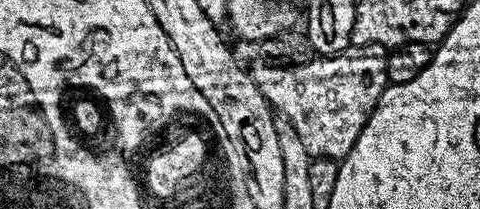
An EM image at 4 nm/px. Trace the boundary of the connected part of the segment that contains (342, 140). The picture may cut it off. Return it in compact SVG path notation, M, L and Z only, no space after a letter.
M365 44L347 48L344 54L316 56L311 63L300 66L267 66L261 61L250 67L251 79L261 88L261 96L297 132L312 158L342 160L357 144L361 128L379 104L383 89L388 86L388 47L381 44Z

